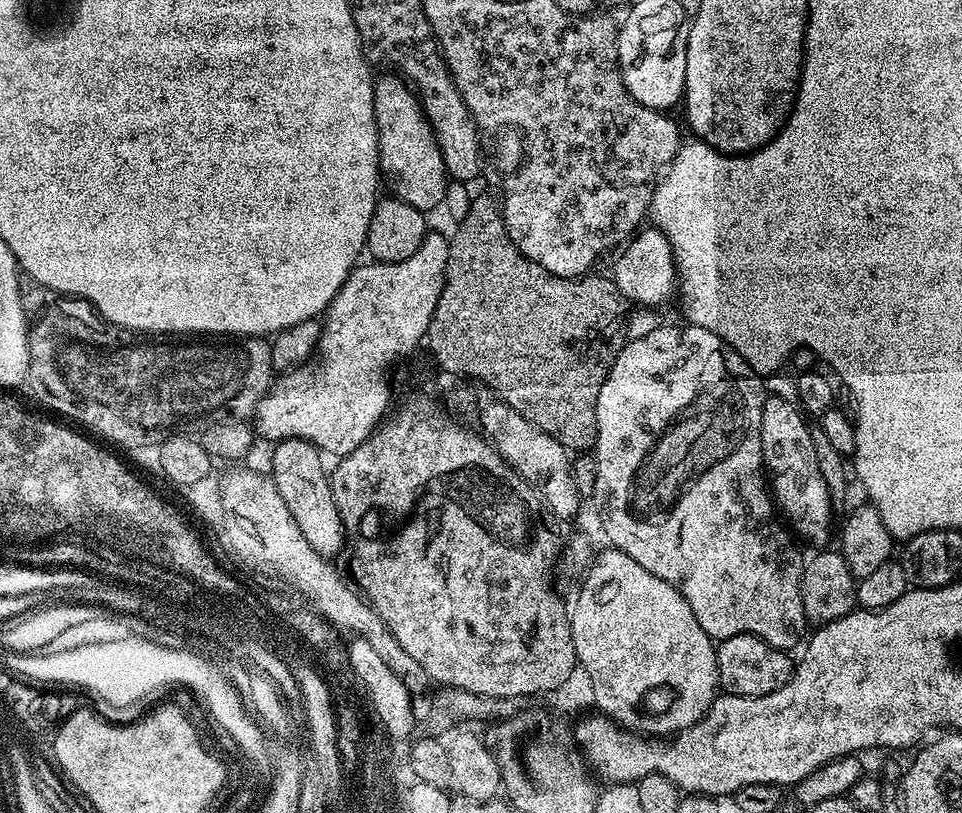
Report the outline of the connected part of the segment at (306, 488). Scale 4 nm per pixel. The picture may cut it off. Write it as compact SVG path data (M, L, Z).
M285 437L273 448L269 473L278 487L278 492L286 504L294 522L319 556L327 560L343 548L346 532L340 508L334 502L332 486L322 464L322 454L312 441L304 437Z

